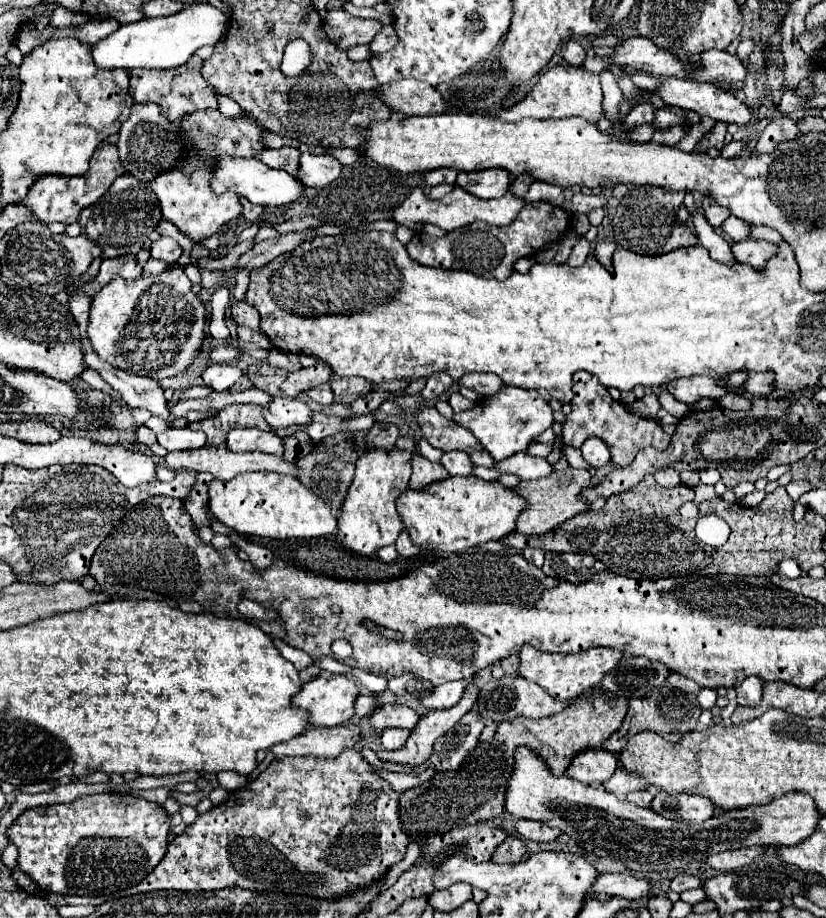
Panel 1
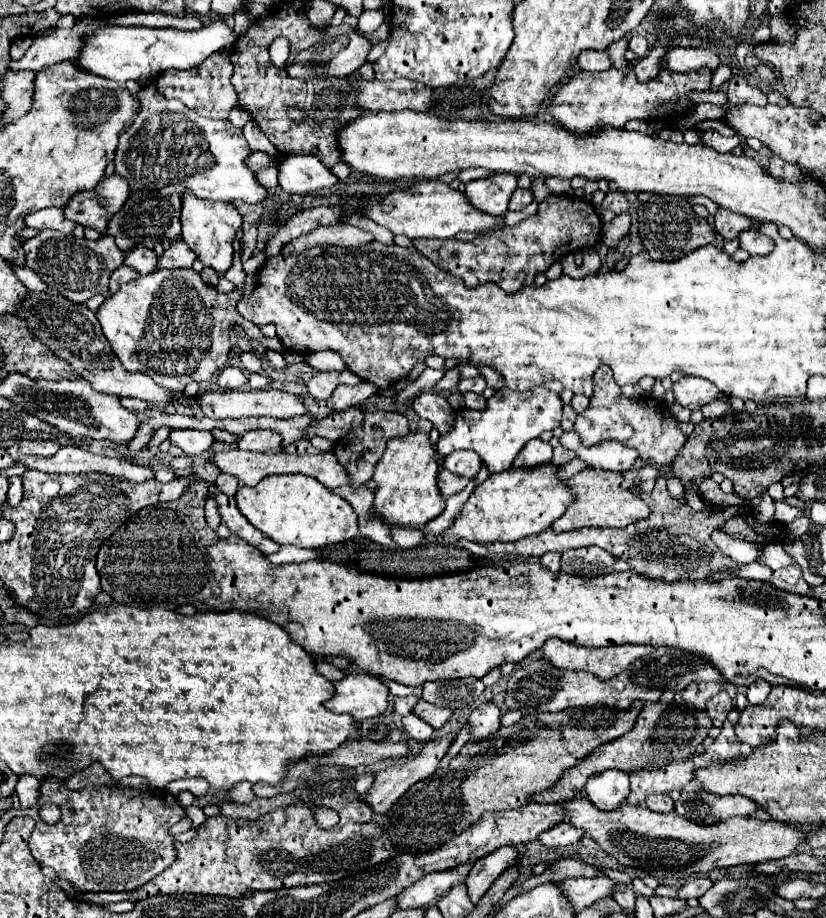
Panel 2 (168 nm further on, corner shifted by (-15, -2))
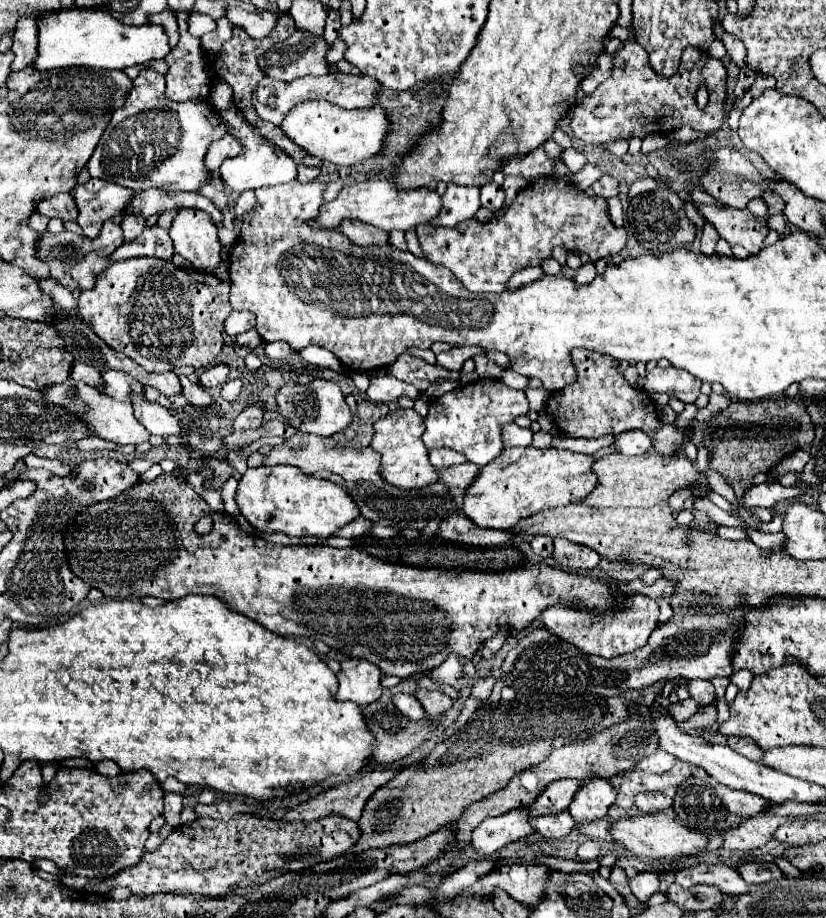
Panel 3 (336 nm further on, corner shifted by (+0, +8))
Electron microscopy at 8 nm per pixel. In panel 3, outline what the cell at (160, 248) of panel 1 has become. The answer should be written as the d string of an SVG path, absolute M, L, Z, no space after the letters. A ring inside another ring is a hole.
M153 226L143 230L139 238L135 238L135 242L121 244L109 256L109 262L121 262L135 256L157 256L161 260L171 260L173 254L175 252L173 252L173 244L169 242L169 232L159 226Z

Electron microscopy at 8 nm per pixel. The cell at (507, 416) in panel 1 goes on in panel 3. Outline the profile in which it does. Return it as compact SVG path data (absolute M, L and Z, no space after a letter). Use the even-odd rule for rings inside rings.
M477 380L453 392L435 398L425 416L423 442L427 448L453 448L467 456L479 468L489 464L503 450L501 430L505 424L515 422L517 416L529 412L529 400L523 390L513 390L501 380Z

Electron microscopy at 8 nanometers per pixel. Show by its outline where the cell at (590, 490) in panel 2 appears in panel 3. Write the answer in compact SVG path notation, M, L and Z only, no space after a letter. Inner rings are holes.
M607 454L593 462L593 474L597 476L597 486L591 494L587 494L581 504L593 508L617 508L617 506L637 506L649 508L659 502L667 502L667 498L679 490L689 488L699 482L699 472L695 464L685 456L659 456L659 454L641 454L641 456L621 456Z

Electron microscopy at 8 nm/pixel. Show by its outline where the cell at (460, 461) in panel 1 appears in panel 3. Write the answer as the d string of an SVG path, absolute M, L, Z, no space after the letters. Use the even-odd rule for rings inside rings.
M433 448L429 450L429 460L435 468L447 468L447 466L463 464L467 458L453 448Z

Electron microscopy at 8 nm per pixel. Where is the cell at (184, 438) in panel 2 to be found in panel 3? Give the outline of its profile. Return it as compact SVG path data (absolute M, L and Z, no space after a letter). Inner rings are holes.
M133 396L133 410L135 418L157 436L181 436L181 420L173 414L167 414L167 408L163 408L157 402L149 402L145 398Z

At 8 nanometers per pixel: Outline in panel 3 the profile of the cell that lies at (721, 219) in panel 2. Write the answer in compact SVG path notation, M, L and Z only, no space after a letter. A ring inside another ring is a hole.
M705 222L705 226L703 226L703 238L701 238L701 252L703 254L713 254L717 240L719 240L717 230L709 222Z

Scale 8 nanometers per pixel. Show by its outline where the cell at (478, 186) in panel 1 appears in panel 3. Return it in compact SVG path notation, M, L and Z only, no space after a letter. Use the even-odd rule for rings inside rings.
M447 184L447 190L443 194L443 210L433 220L437 226L455 226L463 220L469 220L475 216L475 212L481 208L481 186L461 186L461 184Z

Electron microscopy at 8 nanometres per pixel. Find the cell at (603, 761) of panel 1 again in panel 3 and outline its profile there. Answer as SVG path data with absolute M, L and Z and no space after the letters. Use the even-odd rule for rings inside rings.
M587 778L577 790L569 814L577 822L593 822L607 814L607 808L615 802L617 790L609 784L607 778Z

